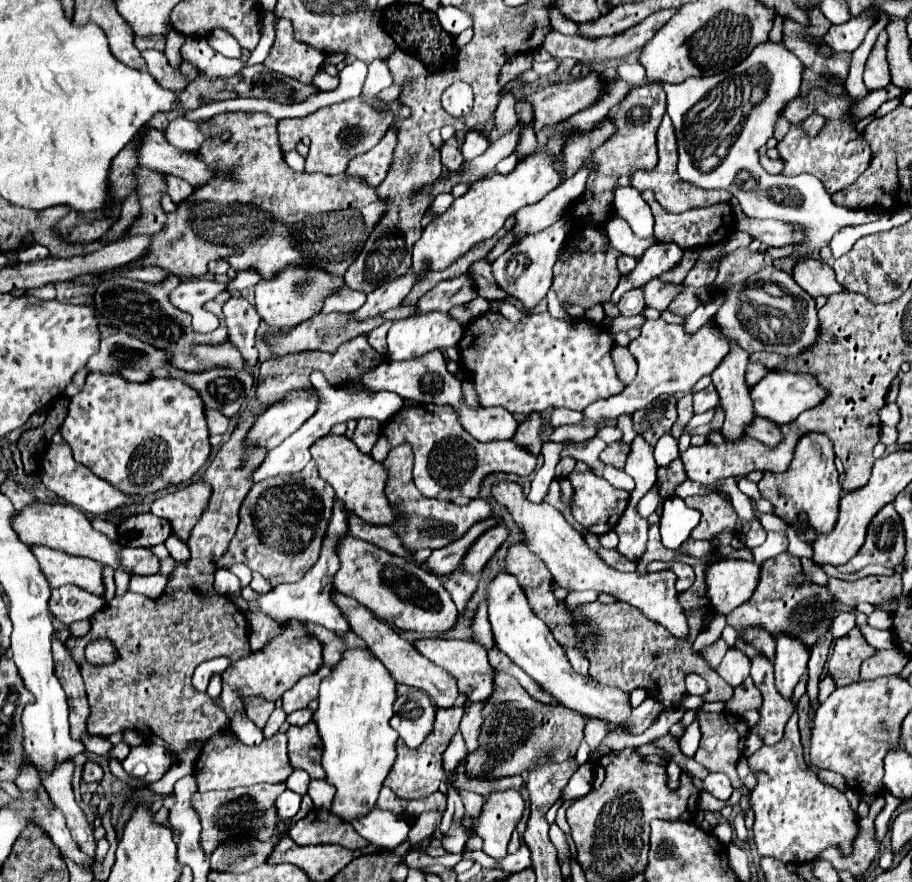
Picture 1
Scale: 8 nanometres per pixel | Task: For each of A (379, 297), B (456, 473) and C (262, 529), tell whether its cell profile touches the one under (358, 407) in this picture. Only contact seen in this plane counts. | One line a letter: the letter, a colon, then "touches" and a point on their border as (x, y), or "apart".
A: apart
B: touches (394, 414)
C: touches (282, 474)

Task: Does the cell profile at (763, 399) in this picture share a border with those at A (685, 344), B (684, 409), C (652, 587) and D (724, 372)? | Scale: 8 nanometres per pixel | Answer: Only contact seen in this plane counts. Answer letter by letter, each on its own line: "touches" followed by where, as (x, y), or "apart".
A: apart
B: apart
C: apart
D: touches (752, 402)

